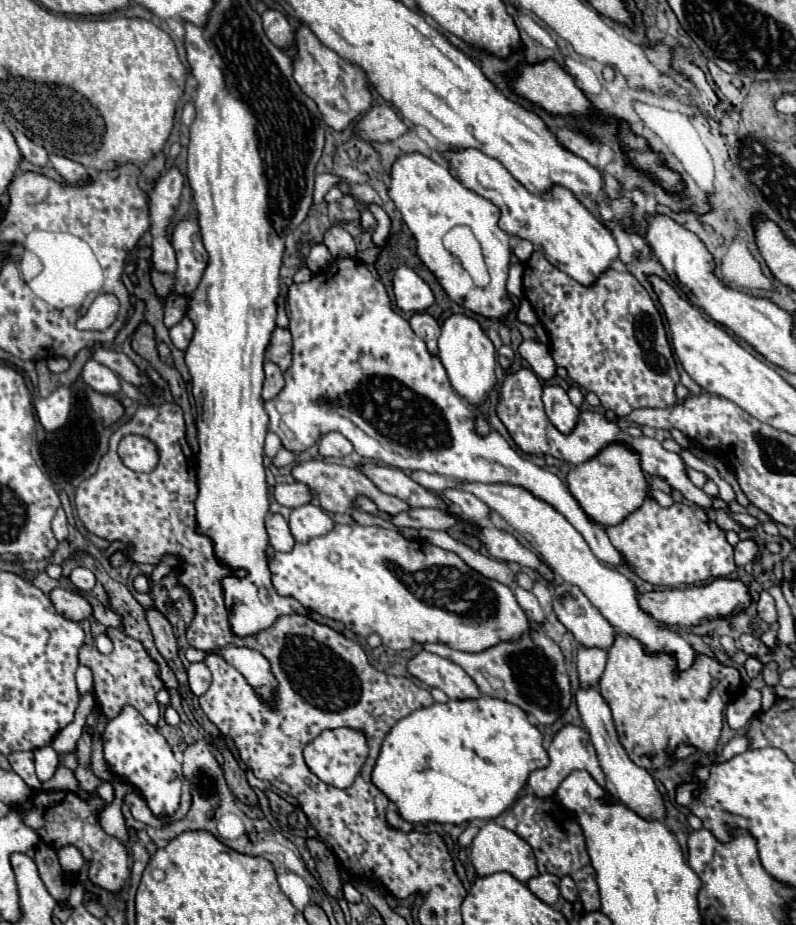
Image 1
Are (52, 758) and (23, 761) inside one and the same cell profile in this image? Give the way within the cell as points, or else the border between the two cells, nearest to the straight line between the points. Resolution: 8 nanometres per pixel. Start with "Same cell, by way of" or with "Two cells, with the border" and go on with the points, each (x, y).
Two cells, with the border (33, 752), (35, 758), (35, 773), (37, 774), (39, 781), (42, 782)

